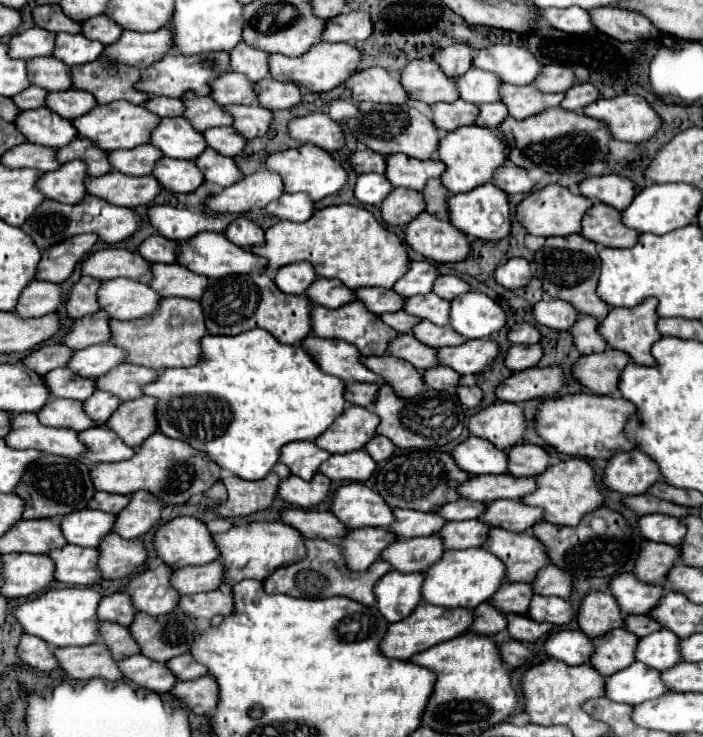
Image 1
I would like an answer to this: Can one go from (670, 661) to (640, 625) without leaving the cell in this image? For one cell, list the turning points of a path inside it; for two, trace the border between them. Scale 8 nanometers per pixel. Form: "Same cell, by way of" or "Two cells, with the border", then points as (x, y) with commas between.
Two cells, with the border (639, 639), (645, 638), (647, 635), (653, 634), (658, 630), (663, 630), (663, 628)

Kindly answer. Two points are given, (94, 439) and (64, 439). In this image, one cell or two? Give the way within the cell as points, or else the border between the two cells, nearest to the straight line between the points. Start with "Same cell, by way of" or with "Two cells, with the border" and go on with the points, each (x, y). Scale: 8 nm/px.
Two cells, with the border (79, 433), (78, 436), (80, 437), (80, 440), (87, 446), (87, 452), (81, 457), (81, 459)

